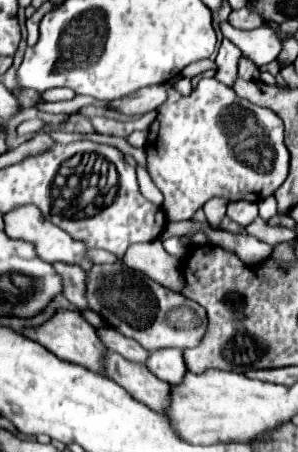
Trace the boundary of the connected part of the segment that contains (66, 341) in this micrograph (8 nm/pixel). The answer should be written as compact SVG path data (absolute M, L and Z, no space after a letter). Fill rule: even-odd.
M61 308L47 322L43 322L41 326L37 326L37 328L23 328L21 334L25 334L27 338L33 338L35 342L39 342L41 346L45 346L49 352L53 352L61 360L67 360L67 362L73 362L73 364L79 364L83 368L89 368L93 372L103 374L101 358L107 352L107 348L97 338L95 328L89 322L85 322L79 312L63 310Z

